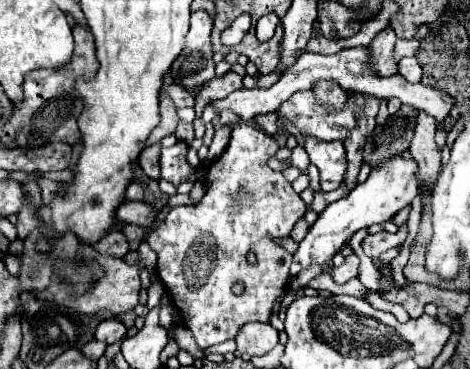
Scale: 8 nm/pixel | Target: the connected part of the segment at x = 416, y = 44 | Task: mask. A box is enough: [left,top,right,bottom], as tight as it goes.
[394,39,420,61]

